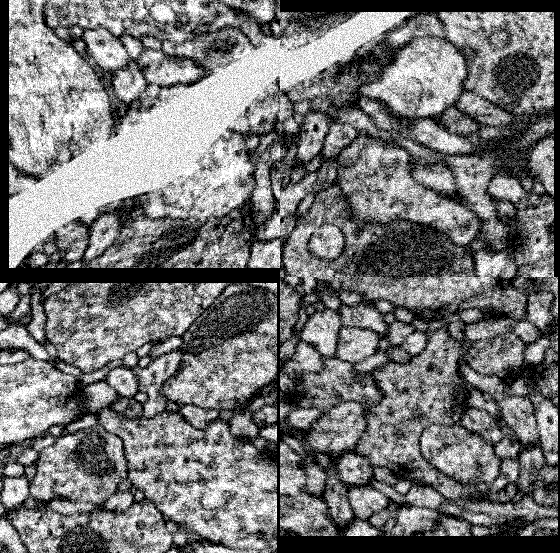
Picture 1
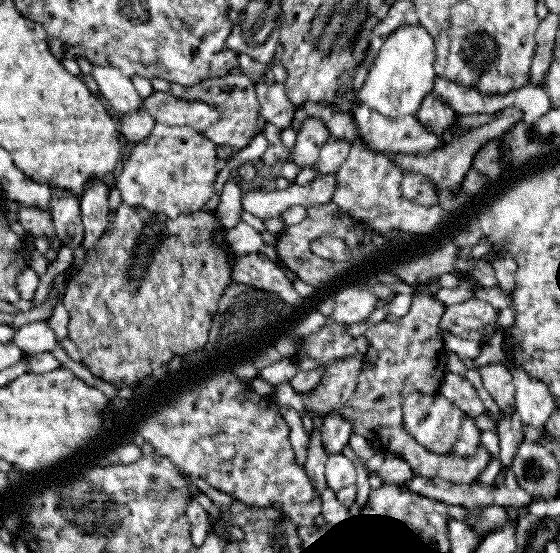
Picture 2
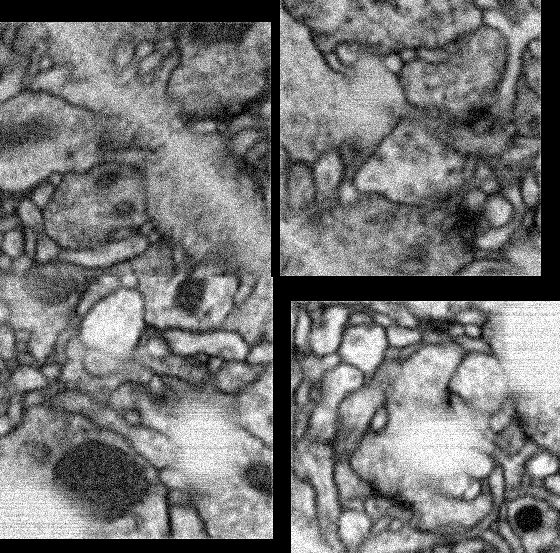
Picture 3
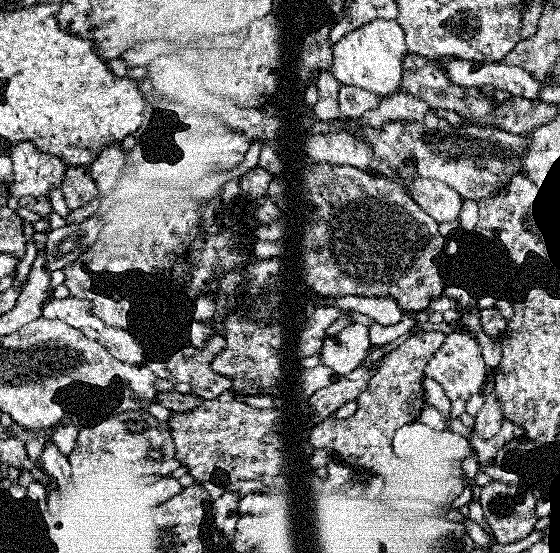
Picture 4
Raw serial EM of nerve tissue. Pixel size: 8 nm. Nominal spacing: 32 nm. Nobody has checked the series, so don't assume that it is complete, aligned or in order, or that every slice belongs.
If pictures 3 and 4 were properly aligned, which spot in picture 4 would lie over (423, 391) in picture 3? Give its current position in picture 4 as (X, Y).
(398, 381)

